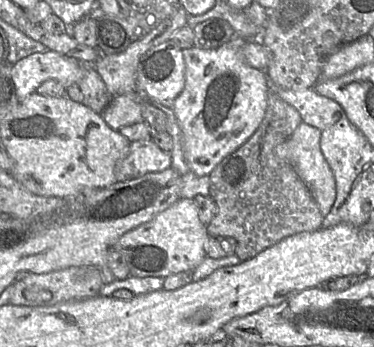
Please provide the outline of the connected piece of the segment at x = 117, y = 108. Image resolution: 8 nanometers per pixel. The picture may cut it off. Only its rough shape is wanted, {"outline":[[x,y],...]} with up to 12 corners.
{"outline":[[113,96],[101,116],[113,130],[144,121],[139,104]]}

